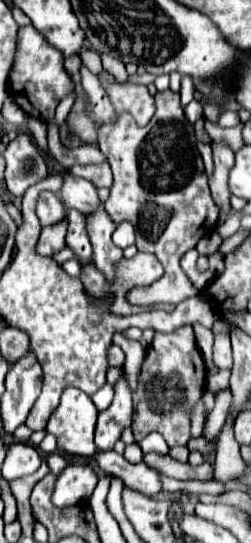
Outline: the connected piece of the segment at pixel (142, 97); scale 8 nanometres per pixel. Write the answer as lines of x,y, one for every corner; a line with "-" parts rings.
102,81
106,95
110,97
116,117
122,113
130,113
134,121
144,127
154,115
154,97
148,93
144,85
130,85
130,83
106,83

